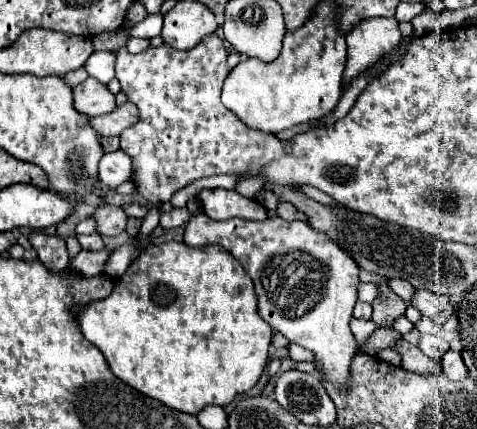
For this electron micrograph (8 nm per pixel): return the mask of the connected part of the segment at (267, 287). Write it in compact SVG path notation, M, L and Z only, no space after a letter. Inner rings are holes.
M205 213L189 219L183 241L189 247L221 245L243 265L255 285L259 299L259 315L273 327L275 333L285 335L315 353L315 367L337 387L349 385L349 365L357 353L349 321L357 303L359 267L339 249L325 233L309 227L305 221L283 221L267 217L265 221L225 219L213 221Z

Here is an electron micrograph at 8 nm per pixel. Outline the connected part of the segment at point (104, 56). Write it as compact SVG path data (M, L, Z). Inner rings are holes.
M95 51L85 63L85 71L101 83L109 83L115 77L115 53Z

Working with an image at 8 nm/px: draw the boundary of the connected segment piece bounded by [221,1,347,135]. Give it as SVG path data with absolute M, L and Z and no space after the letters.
M321 1L311 21L285 35L281 55L275 61L263 63L259 59L245 59L231 69L223 85L223 105L247 127L273 135L331 113L341 99L341 81L347 61L345 35L341 37L335 15L337 7L331 1Z

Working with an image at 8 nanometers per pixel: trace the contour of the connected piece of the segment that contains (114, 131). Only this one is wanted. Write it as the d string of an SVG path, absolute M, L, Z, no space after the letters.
M127 101L125 105L117 107L115 111L107 113L107 115L93 117L91 123L101 137L115 137L121 131L125 131L127 127L131 127L137 119L139 119L139 109Z

